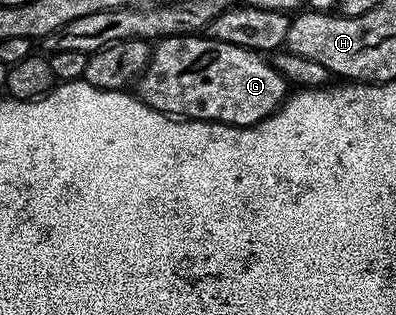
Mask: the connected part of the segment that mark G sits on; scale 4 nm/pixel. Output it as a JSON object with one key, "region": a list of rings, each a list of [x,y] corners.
{"region":[[[173,35],[159,38],[151,50],[151,60],[138,78],[138,96],[159,113],[177,119],[220,121],[223,125],[257,125],[275,113],[289,96],[290,86],[267,56],[246,47],[215,41],[207,35]]]}

